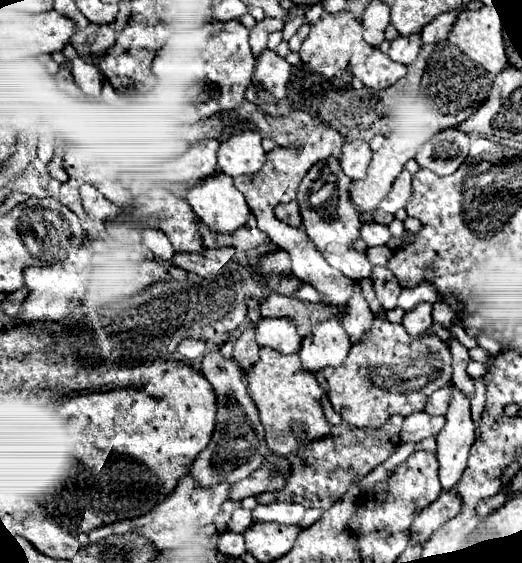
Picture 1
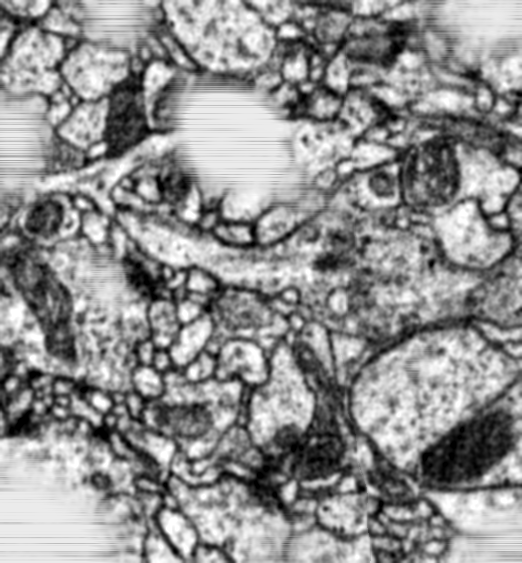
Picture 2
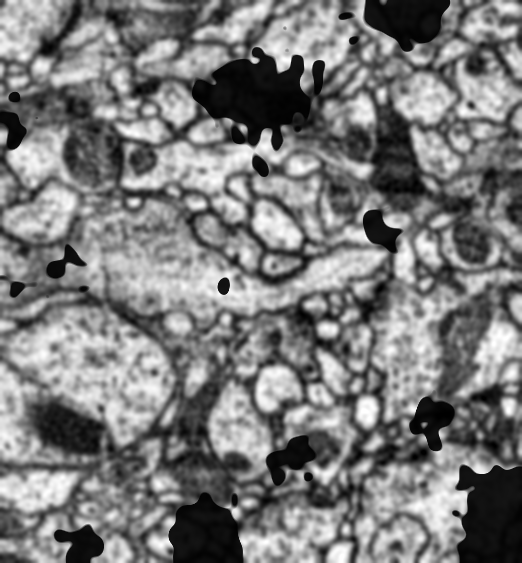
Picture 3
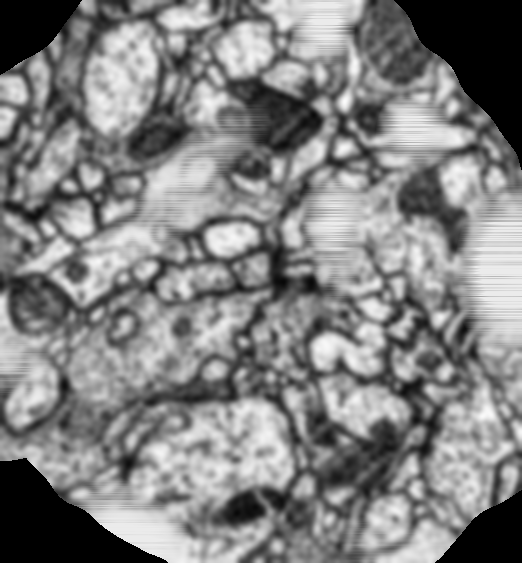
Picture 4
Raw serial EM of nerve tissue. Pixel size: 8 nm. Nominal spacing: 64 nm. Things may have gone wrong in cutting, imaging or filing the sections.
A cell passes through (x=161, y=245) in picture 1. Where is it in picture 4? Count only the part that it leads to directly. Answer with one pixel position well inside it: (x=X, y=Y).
(x=146, y=270)

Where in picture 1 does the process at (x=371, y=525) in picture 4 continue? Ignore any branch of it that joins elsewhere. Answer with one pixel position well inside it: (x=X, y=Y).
(x=269, y=541)

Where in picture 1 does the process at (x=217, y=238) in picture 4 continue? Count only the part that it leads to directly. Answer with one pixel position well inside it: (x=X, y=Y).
(x=216, y=203)

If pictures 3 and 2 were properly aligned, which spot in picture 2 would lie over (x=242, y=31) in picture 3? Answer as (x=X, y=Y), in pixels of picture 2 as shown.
(x=277, y=8)

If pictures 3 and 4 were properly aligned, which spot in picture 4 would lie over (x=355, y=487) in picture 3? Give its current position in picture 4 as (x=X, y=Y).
(x=482, y=368)

